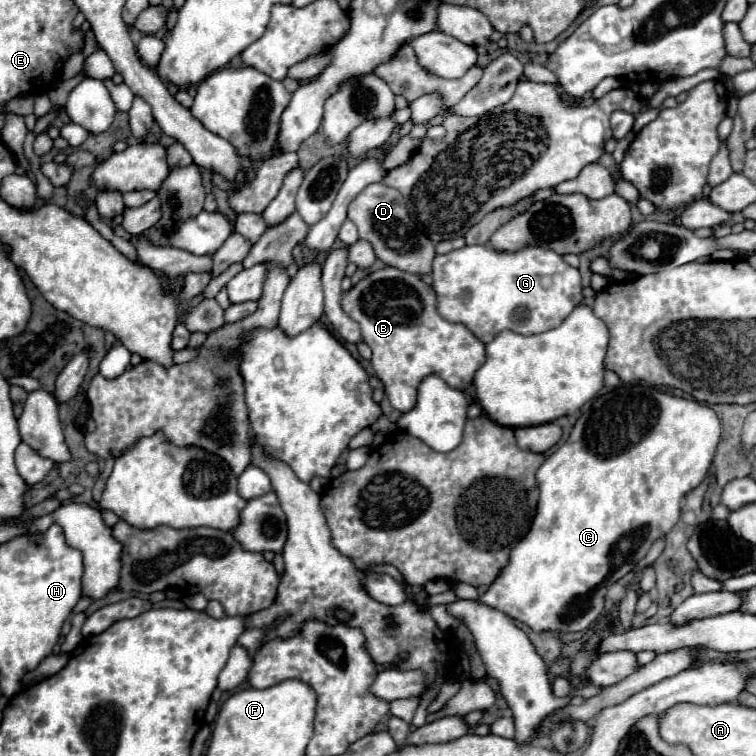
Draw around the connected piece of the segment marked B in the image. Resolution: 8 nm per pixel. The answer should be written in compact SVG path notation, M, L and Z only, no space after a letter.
M395 267L373 271L341 295L341 307L353 321L361 325L363 341L373 351L373 369L381 379L391 405L399 411L409 411L409 407L413 407L413 399L417 399L417 383L421 383L425 375L441 375L441 379L445 379L445 383L451 387L465 389L473 381L475 371L485 363L485 345L465 325L445 321L437 313L435 291L413 273L405 273Z

